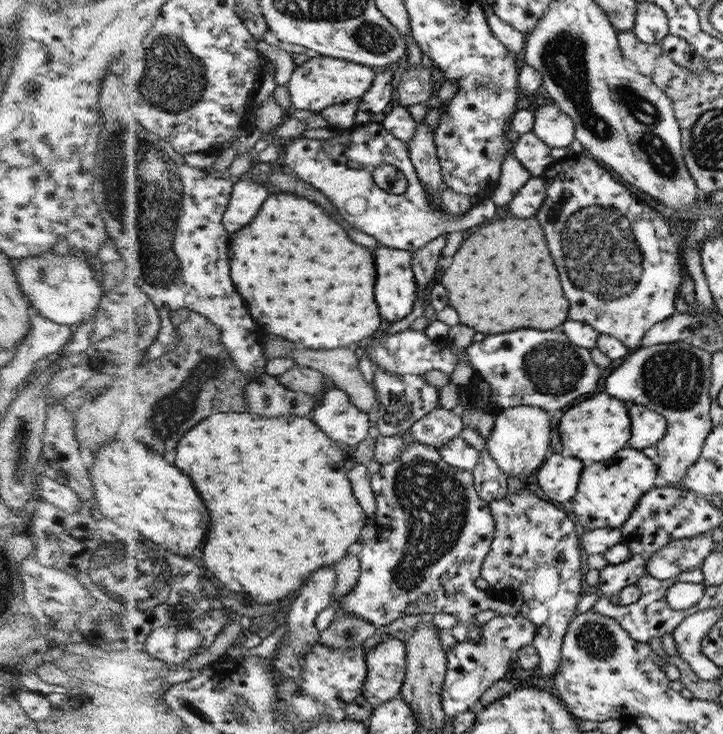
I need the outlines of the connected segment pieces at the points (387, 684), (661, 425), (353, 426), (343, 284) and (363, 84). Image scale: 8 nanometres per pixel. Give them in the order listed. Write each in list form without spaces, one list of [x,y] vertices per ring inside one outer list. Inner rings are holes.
[[[385,638],[378,646],[368,650],[369,679],[363,696],[374,706],[381,706],[400,694],[407,674],[406,644],[397,638]]]
[[[636,404],[630,408],[630,416],[634,416],[634,440],[630,440],[633,449],[655,447],[667,435],[667,420],[661,413]]]
[[[339,387],[323,395],[322,403],[312,417],[334,440],[350,446],[357,447],[375,433],[368,413]]]
[[[272,193],[264,203],[258,218],[242,230],[233,233],[230,252],[234,252],[232,268],[238,290],[250,302],[254,318],[268,328],[268,332],[284,336],[292,342],[304,342],[308,348],[356,347],[372,340],[382,324],[381,314],[374,300],[376,266],[374,254],[362,244],[356,244],[348,230],[334,220],[322,206],[294,193]]]
[[[314,55],[299,66],[288,84],[296,110],[322,113],[328,107],[354,99],[362,99],[374,86],[374,68],[332,56]]]

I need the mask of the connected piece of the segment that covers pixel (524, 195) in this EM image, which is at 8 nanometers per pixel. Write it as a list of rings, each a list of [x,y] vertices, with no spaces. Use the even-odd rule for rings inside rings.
[[[531,177],[508,203],[508,210],[518,218],[530,218],[545,203],[546,195],[545,180],[540,177]]]

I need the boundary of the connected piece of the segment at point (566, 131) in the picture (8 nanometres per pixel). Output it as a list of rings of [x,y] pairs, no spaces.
[[[533,103],[534,124],[531,130],[551,149],[571,146],[575,141],[575,124],[556,104],[538,107]]]

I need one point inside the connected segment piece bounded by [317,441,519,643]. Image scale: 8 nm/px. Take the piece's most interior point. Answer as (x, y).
(433, 531)

